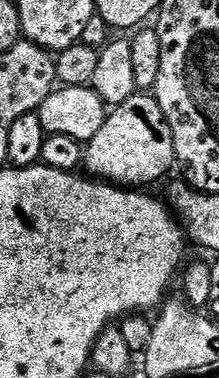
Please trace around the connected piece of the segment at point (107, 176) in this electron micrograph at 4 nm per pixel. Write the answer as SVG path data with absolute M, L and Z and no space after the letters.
M136 93L116 106L105 125L85 144L86 174L128 189L146 188L146 183L165 178L175 166L173 129L169 129L169 121L165 121L165 113L151 93Z

